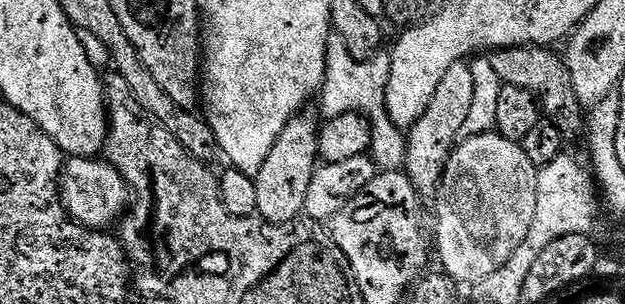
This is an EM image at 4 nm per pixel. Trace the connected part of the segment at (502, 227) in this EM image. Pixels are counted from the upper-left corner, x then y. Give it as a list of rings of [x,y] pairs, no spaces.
[[[497,132],[484,135],[472,136],[471,139],[458,142],[454,150],[450,154],[447,161],[446,171],[442,176],[442,182],[438,187],[436,195],[436,203],[438,202],[438,258],[442,261],[441,269],[444,273],[454,278],[459,284],[475,284],[484,280],[486,276],[491,276],[492,272],[497,272],[504,264],[511,259],[513,252],[524,243],[524,238],[528,234],[529,228],[532,226],[532,220],[536,216],[536,184],[538,183],[539,167],[532,164],[532,160],[528,160],[526,153],[522,151],[521,145],[507,138],[503,138]]]

